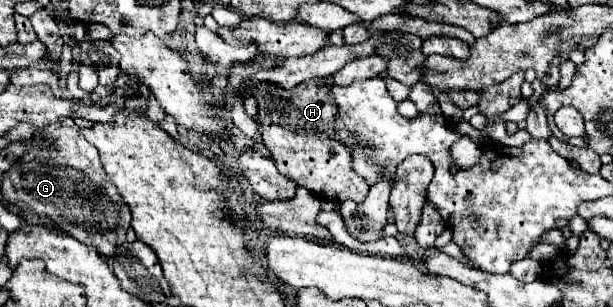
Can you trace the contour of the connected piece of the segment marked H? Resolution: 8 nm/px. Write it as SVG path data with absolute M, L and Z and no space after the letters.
M316 82L298 84L292 90L282 90L274 84L260 84L254 94L258 100L262 140L280 174L296 180L324 200L362 202L366 198L368 186L350 168L350 152L332 138L336 104L330 88L316 86Z

